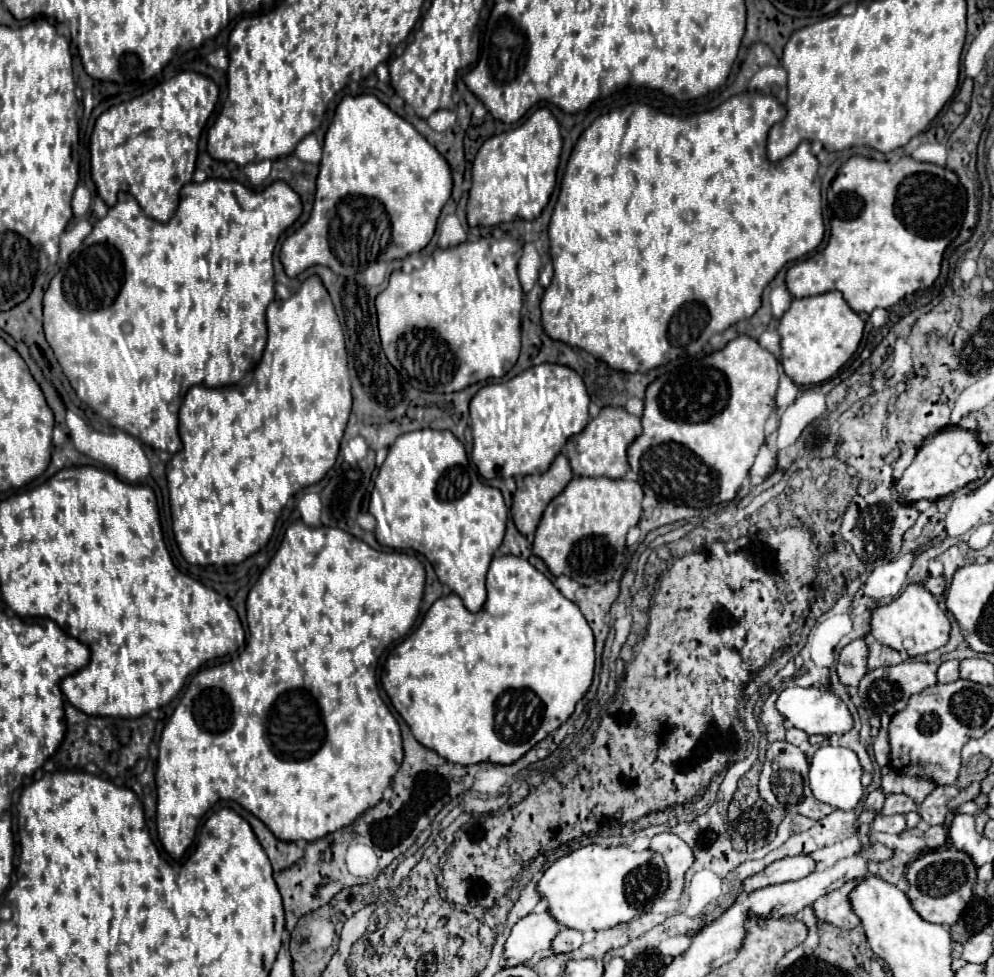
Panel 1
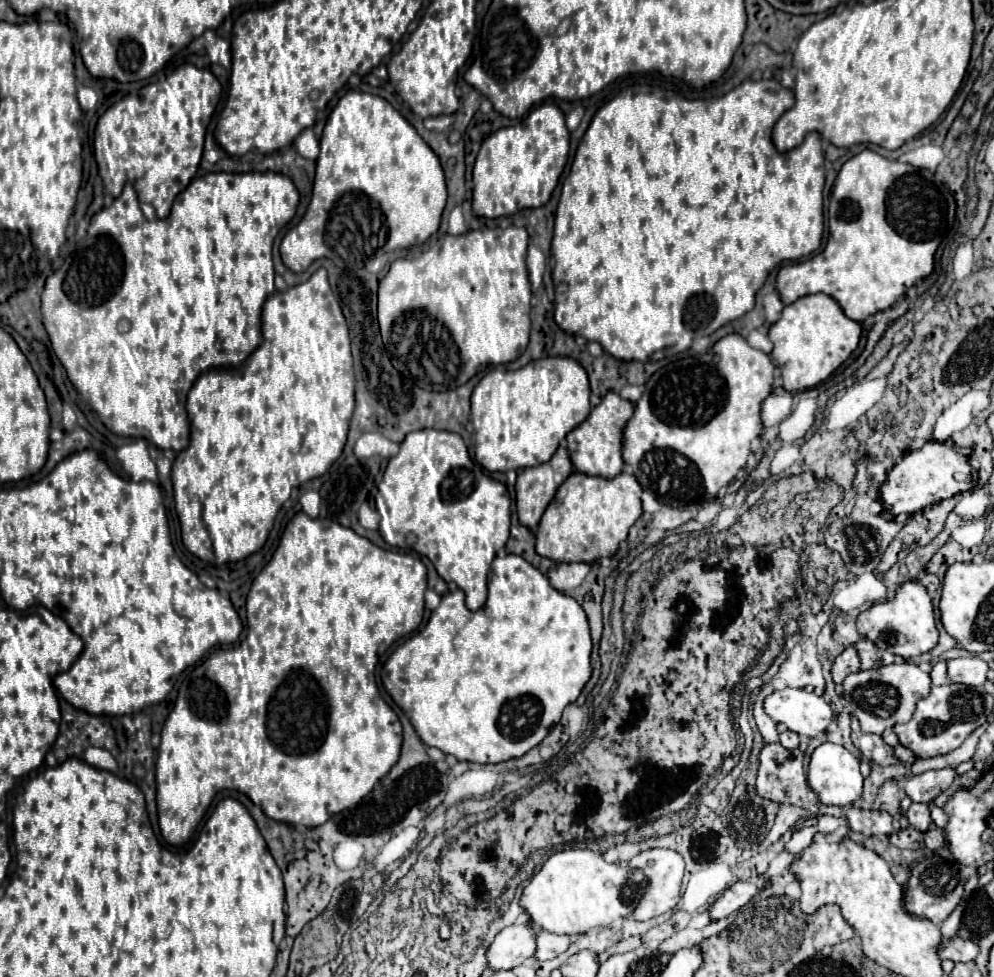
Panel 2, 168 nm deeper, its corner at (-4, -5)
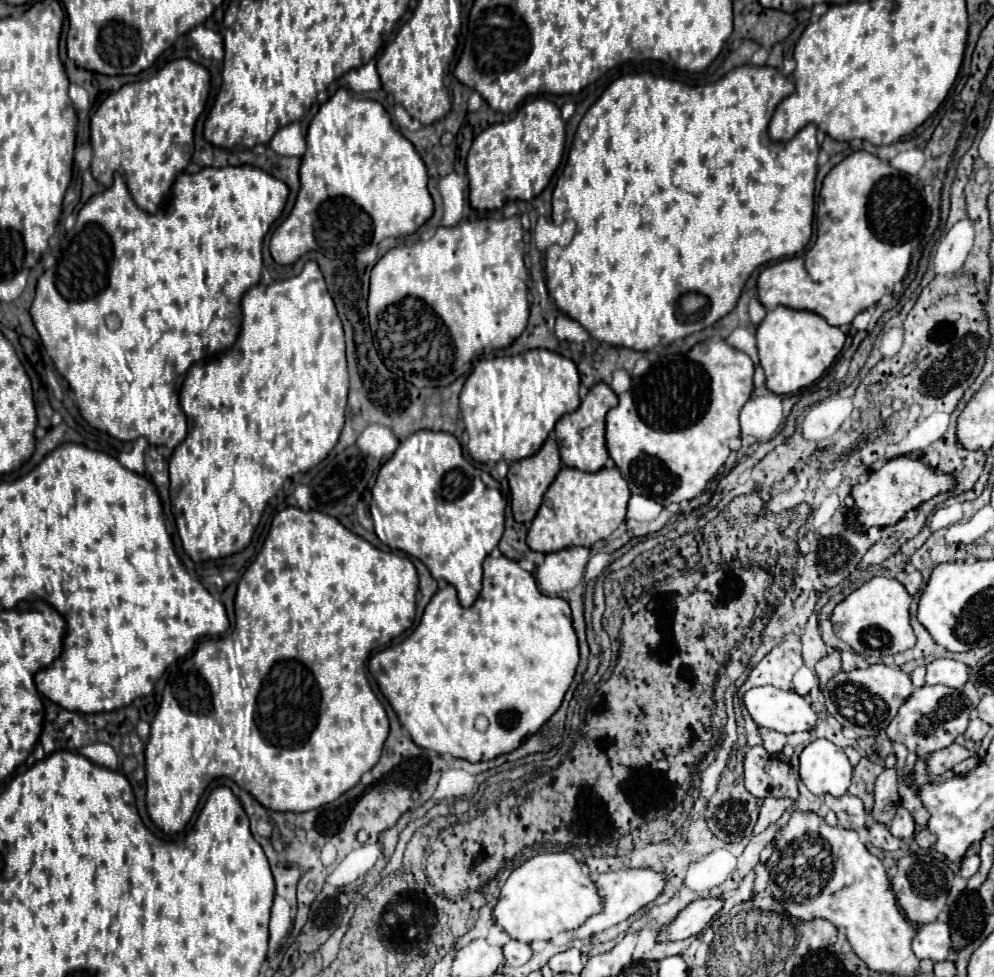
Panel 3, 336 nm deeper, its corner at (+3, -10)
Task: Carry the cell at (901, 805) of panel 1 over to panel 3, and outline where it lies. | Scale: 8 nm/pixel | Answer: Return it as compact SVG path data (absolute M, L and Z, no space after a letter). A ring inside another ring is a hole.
M956 742L944 750L938 750L926 758L926 772L932 776L942 776L946 770L952 770L958 762L968 758L972 752L958 746Z

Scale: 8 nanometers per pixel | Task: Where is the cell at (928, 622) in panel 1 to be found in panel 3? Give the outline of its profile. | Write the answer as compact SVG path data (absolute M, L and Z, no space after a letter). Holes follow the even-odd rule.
M874 576L834 608L832 624L838 638L848 642L858 654L866 658L894 656L916 644L916 636L910 626L910 604L912 596L898 580Z

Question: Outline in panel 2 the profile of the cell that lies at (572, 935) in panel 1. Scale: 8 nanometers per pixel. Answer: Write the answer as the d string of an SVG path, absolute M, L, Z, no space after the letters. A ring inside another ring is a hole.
M539 931L535 935L535 943L537 943L537 951L535 951L535 959L537 961L547 961L557 957L559 953L567 951L567 947L571 945L571 937L567 935L553 935L547 931Z

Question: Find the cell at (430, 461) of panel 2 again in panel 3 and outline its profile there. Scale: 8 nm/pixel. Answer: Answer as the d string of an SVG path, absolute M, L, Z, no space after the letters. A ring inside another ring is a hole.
M420 430L400 442L394 456L380 468L371 493L369 509L377 537L390 548L422 560L436 580L444 578L458 590L464 608L472 606L482 590L482 562L498 546L504 532L507 500L500 483L462 456L452 434Z

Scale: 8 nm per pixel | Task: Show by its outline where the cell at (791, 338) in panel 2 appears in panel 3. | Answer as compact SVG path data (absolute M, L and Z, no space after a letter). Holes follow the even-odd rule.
M778 306L766 314L756 330L760 366L766 372L766 386L770 392L788 396L800 388L810 386L832 366L846 342L846 334L830 326L820 314L810 310L794 310Z

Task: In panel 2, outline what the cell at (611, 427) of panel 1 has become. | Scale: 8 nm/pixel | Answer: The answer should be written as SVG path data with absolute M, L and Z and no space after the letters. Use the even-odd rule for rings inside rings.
M607 391L597 407L591 409L589 417L577 425L573 431L567 433L567 451L577 471L587 475L599 475L611 479L623 471L623 457L621 457L621 439L623 427L633 415L633 403L623 399L621 395Z

